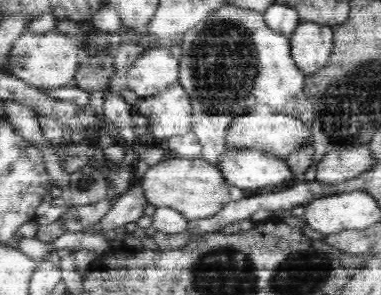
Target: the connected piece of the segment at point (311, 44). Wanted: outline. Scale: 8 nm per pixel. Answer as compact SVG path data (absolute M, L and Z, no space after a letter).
M301 21L288 37L291 56L306 75L318 72L330 60L334 44L333 27Z

